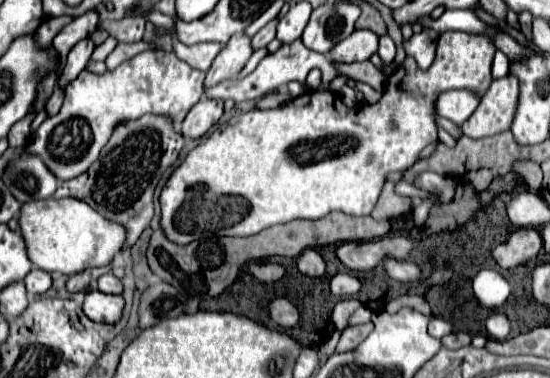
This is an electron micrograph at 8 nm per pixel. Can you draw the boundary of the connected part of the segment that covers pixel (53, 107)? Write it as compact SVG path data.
M55 87L55 91L53 91L53 95L51 95L51 99L49 99L49 103L47 103L47 107L45 107L45 111L47 111L47 117L53 117L55 113L59 113L59 107L61 107L61 103L63 103L63 91L59 91L59 87Z

